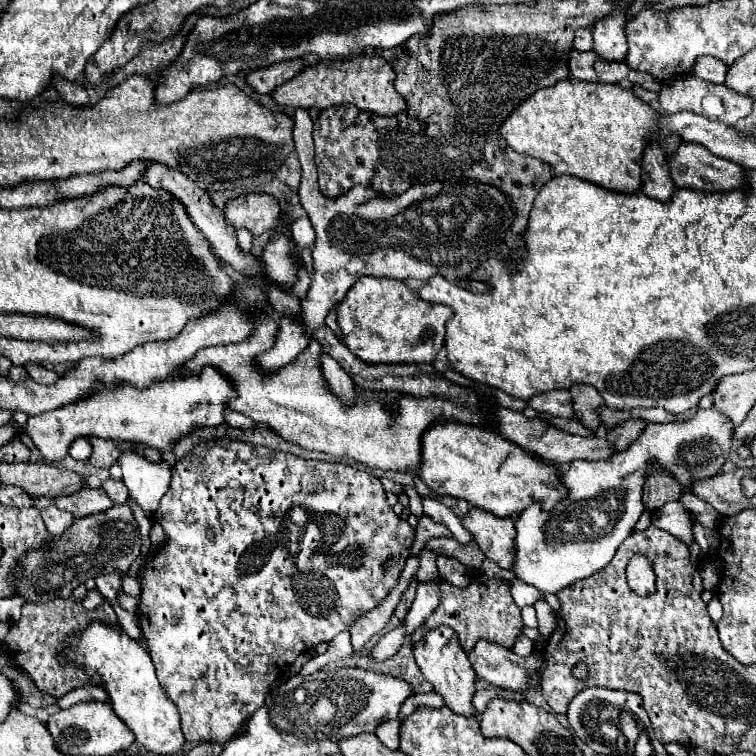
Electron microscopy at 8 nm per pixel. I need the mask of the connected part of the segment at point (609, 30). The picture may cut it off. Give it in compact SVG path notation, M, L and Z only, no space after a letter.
M616 10L608 18L602 18L592 28L594 32L594 52L602 60L624 60L624 54L628 50L626 38L624 38L624 22L626 16L622 10Z

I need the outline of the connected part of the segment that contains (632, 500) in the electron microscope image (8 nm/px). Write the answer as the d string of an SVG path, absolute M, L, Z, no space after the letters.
M708 408L708 410L698 410L690 420L684 420L684 422L648 424L626 450L614 454L608 460L570 462L562 478L564 484L568 486L568 498L556 504L550 512L544 512L540 510L540 506L532 504L524 512L520 512L520 516L516 518L514 572L518 574L522 582L536 586L544 594L558 594L560 590L572 586L576 580L588 578L596 570L602 570L614 558L618 546L632 534L634 524L644 512L642 488L650 472L650 466L664 468L674 480L680 482L680 486L690 490L696 480L706 480L720 472L720 468L730 456L732 440L734 440L734 424L730 422L730 418L718 412L716 408Z

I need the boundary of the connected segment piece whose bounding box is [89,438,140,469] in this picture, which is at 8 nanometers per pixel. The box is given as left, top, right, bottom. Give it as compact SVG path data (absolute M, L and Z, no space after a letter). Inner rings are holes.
M92 438L92 454L89 459L96 468L109 469L120 458L124 450L136 452L140 444L136 442L122 442L122 440L104 440L104 438ZM102 456L102 458L100 458Z

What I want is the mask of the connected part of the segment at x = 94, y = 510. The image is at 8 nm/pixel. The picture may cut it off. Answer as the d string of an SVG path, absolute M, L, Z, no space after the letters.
M84 488L76 494L70 496L60 496L56 498L56 506L60 510L66 510L74 514L74 518L90 516L90 514L100 514L108 508L114 506L114 502L108 498L108 494L102 488Z

